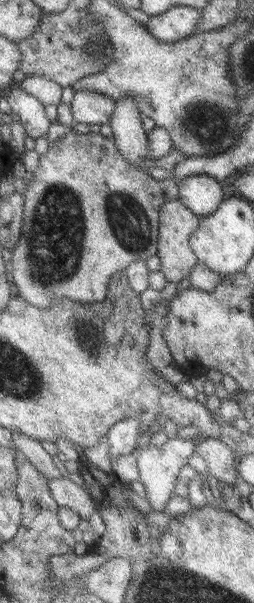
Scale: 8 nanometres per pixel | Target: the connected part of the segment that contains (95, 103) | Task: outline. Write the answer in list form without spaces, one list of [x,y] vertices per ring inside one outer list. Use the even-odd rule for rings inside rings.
[[[77,91],[72,101],[75,123],[86,125],[102,125],[110,123],[116,109],[116,101],[102,93],[94,91]]]

